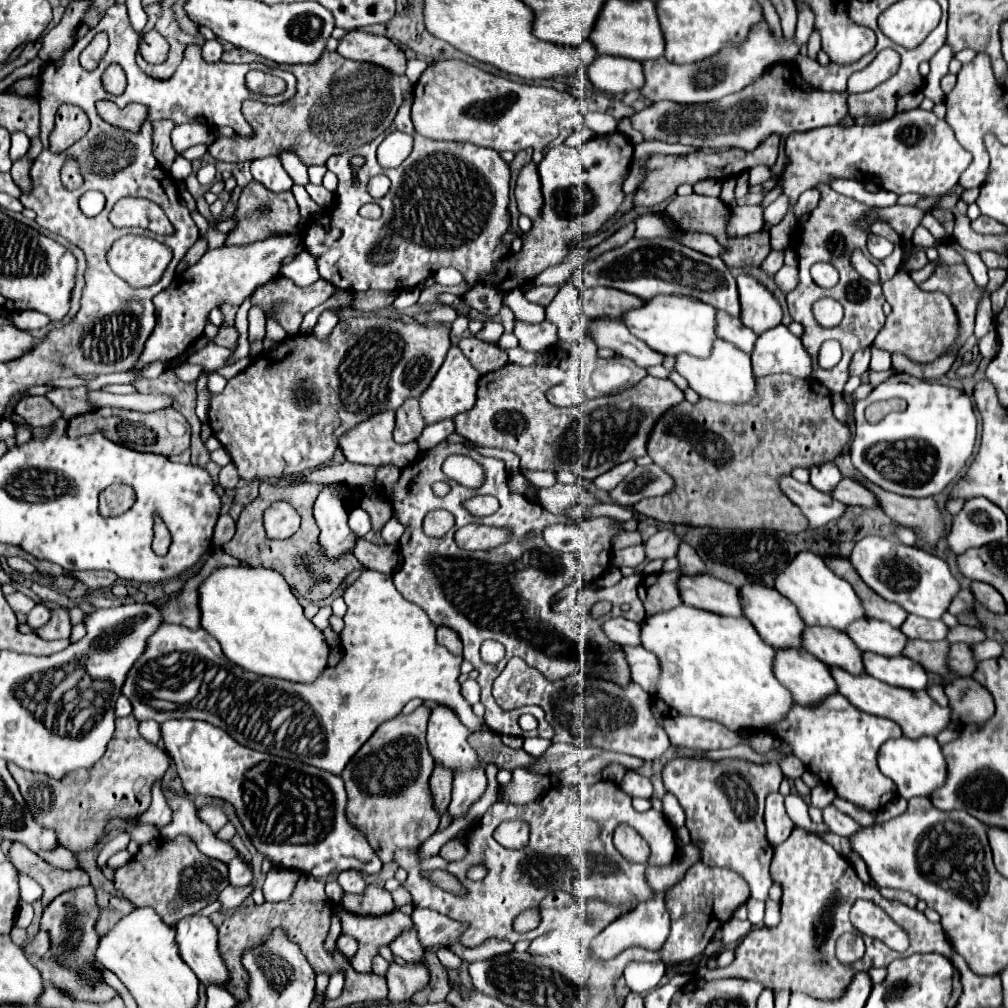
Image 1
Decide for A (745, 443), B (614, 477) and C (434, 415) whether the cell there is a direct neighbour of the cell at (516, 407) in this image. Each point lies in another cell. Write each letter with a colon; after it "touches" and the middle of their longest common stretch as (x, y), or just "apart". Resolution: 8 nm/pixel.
A: touches (659, 420)
B: touches (614, 467)
C: touches (475, 400)

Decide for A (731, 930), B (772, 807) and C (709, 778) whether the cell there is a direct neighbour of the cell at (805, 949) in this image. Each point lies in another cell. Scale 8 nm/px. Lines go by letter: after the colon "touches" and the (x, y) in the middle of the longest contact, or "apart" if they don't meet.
A: touches (744, 937)
B: touches (784, 839)
C: touches (770, 864)

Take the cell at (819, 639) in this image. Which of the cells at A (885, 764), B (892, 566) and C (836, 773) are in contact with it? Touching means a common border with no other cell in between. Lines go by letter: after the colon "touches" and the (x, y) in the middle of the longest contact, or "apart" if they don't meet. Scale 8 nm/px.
A: apart
B: apart
C: apart

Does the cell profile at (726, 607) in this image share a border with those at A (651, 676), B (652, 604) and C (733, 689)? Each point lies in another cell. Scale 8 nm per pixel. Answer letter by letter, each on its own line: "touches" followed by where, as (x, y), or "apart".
A: apart
B: touches (679, 589)
C: touches (711, 611)

